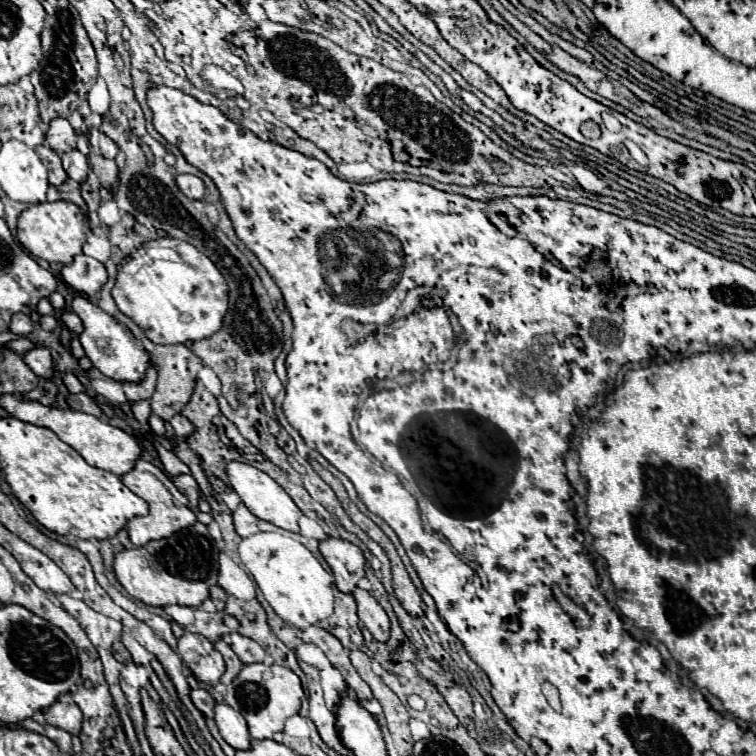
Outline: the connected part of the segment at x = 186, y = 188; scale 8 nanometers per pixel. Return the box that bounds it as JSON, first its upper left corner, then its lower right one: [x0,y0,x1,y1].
[176,174,206,200]

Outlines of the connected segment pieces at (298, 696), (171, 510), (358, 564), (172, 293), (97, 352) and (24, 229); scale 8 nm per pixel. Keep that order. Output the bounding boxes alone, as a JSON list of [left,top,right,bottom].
[[226,664,304,740],[122,458,196,546],[320,536,366,592],[112,238,228,344],[72,296,150,382],[18,200,86,264]]

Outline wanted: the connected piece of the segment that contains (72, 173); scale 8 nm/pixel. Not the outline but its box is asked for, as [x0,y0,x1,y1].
[62,150,90,182]

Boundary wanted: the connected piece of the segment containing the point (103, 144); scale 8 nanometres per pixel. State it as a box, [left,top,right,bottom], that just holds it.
[90,130,118,158]

